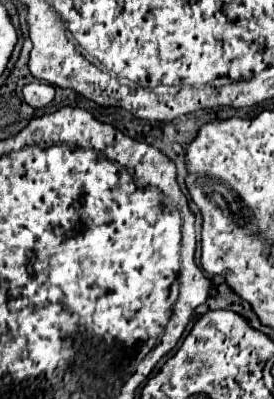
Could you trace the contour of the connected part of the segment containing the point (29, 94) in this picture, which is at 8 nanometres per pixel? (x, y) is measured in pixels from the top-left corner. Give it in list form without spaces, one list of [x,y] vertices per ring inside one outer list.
[[[31,82],[23,86],[23,98],[29,106],[33,108],[43,108],[47,106],[55,96],[55,88],[51,84],[43,84],[43,82]]]

